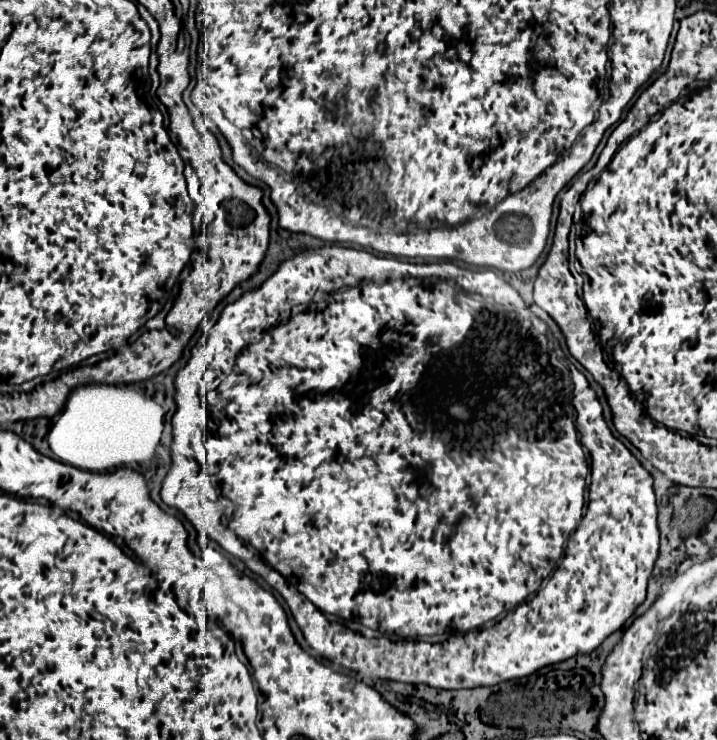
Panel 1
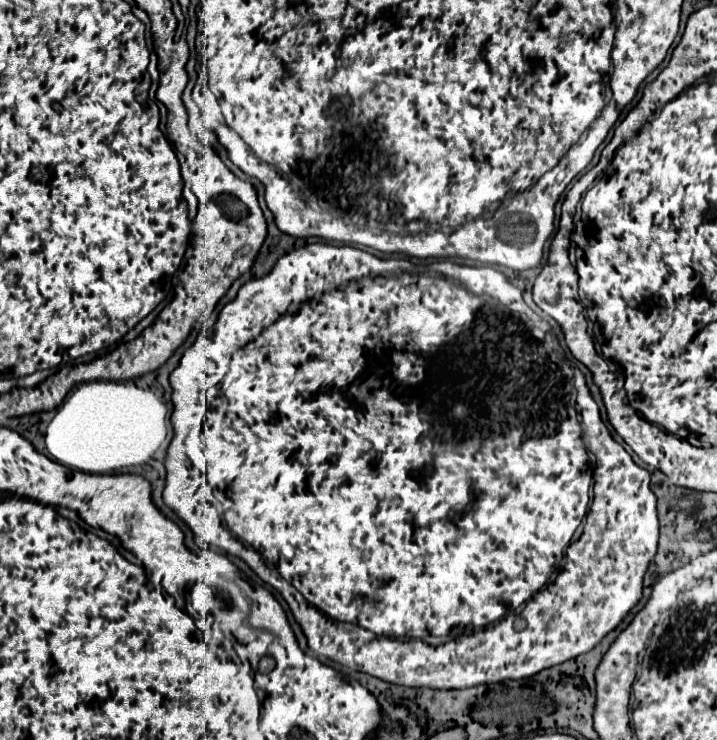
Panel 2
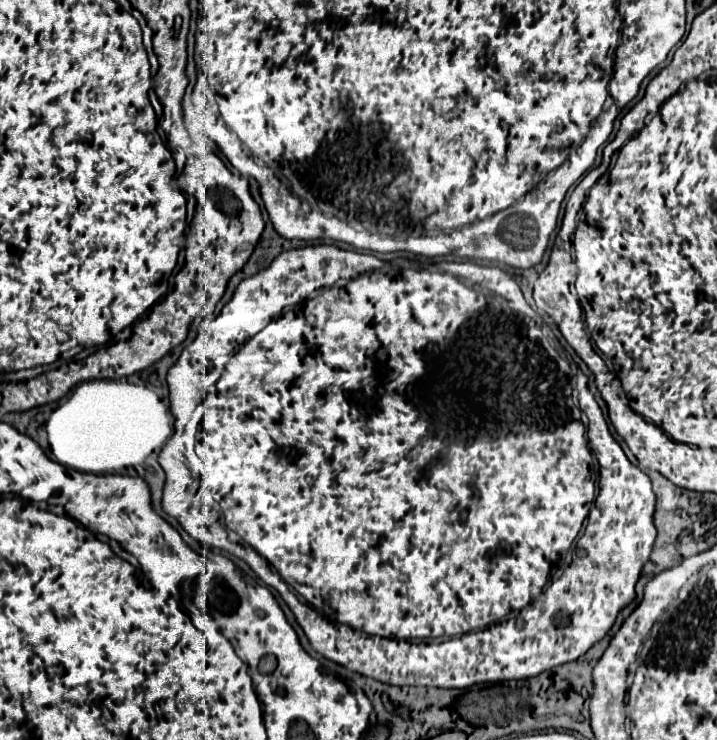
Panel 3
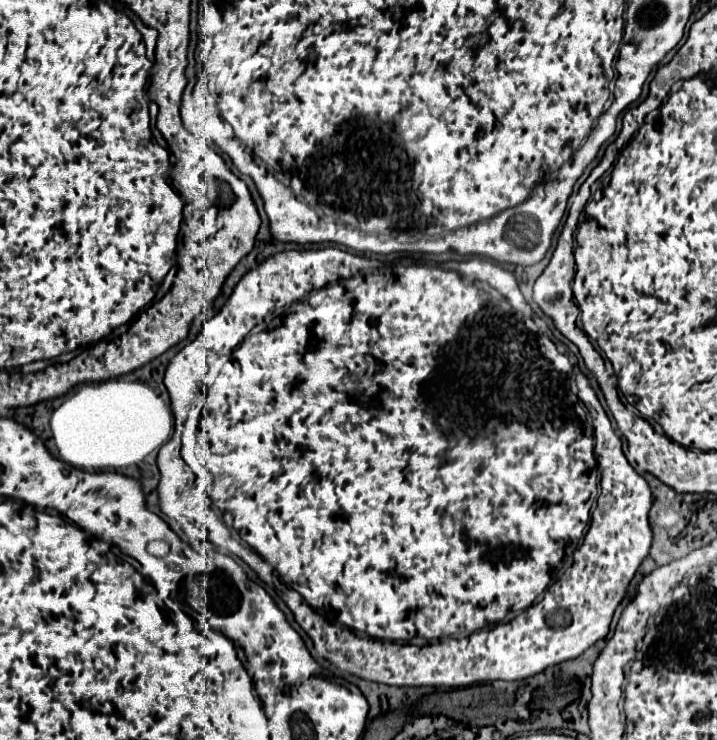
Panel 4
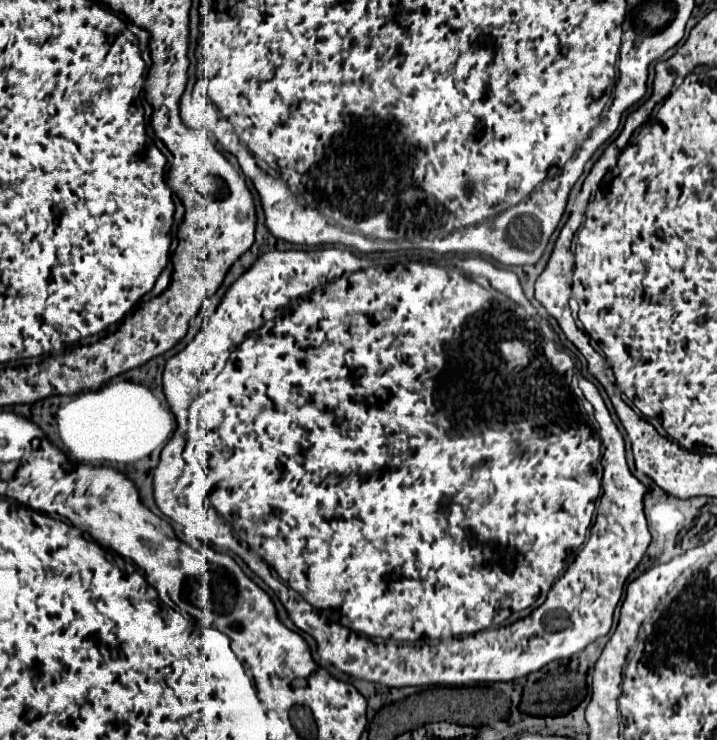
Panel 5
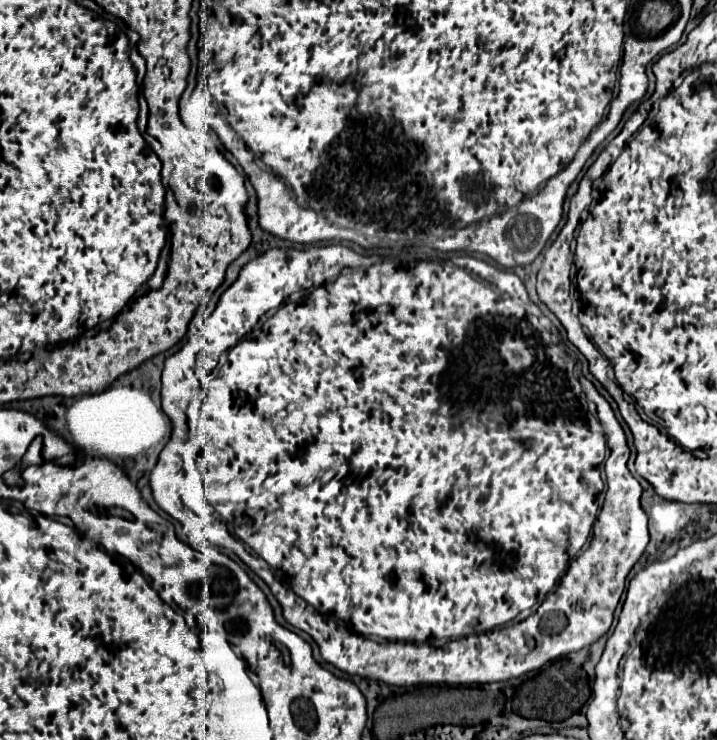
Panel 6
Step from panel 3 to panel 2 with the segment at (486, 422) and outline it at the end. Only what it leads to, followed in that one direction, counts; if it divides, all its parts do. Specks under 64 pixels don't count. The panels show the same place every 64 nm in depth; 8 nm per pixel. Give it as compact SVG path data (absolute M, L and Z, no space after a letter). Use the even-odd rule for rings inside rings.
M310 244L310 246L304 246L304 248L298 248L298 250L294 250L294 252L284 254L284 256L276 262L276 266L274 266L266 276L254 278L254 280L246 282L246 284L238 290L238 296L222 308L222 312L220 312L220 316L218 316L214 328L206 329L204 327L200 330L199 334L198 330L194 329L185 343L176 350L176 352L178 352L178 350L182 348L182 360L180 360L178 368L172 370L172 374L170 374L172 404L174 404L174 412L172 412L174 438L172 438L166 452L166 458L164 458L164 466L166 466L166 472L168 472L168 474L166 474L166 488L164 488L164 502L166 502L166 506L172 508L172 510L176 512L176 516L192 530L196 545L201 549L211 547L215 549L220 548L220 550L224 550L224 552L228 552L228 554L232 554L232 556L242 558L242 560L244 560L244 562L246 562L266 584L270 584L272 588L276 588L276 590L284 596L284 600L288 602L288 606L290 606L290 610L292 610L296 622L300 624L304 636L308 638L308 646L310 646L318 656L330 658L330 660L334 660L334 662L338 662L338 664L342 664L342 666L346 666L346 668L366 672L366 674L370 674L370 676L374 676L374 678L380 678L380 680L384 680L384 682L390 682L390 684L400 684L400 686L410 686L410 688L428 686L428 688L440 688L440 690L460 690L460 688L470 688L470 686L478 686L478 684L496 684L496 682L502 682L502 680L530 678L530 676L538 674L538 672L544 670L544 668L558 666L558 664L562 664L562 662L566 662L566 660L572 660L572 658L576 658L576 656L580 656L580 654L592 650L610 630L614 630L614 628L622 622L622 618L628 614L628 610L642 598L642 578L644 578L644 572L648 570L648 564L650 564L650 560L654 558L656 546L658 546L656 496L654 496L652 490L650 490L650 474L648 474L644 468L640 468L638 464L634 464L634 460L630 458L630 454L612 438L610 430L606 428L606 424L604 424L602 418L600 418L598 404L596 404L594 398L590 396L590 390L588 390L588 386L586 386L584 374L577 368L572 372L570 364L568 364L568 362L562 358L562 354L554 348L552 338L550 338L552 334L550 334L548 326L546 326L546 330L544 330L542 318L536 316L536 314L526 306L526 302L522 300L520 288L516 288L500 270L486 270L486 268L484 268L484 270L478 270L480 284L484 286L484 294L474 294L474 292L470 292L470 290L465 287L464 282L458 282L450 278L450 276L448 276L448 278L442 276L442 274L448 274L448 272L444 272L444 267L456 266L456 263L450 263L454 262L451 260L440 260L431 264L413 264L412 266L408 260L382 260L382 258L376 258L374 254L370 254L370 252L364 252L364 250L358 250L358 248L352 248L352 246L328 246L328 244ZM437 262L438 268L440 268L440 274L430 268L432 264ZM410 268L412 268L412 270L410 270ZM398 270L402 270L402 272L398 272ZM392 272L396 273L392 274ZM374 274L380 274L380 278L362 278L362 276L374 276ZM352 280L360 280L360 282L352 282ZM340 284L348 284L348 286L340 286ZM336 286L338 286L338 288L336 288ZM334 288L336 288L336 290L334 290ZM314 290L324 290L324 294L316 294ZM314 294L316 294L316 298L314 298ZM308 298L310 298L310 300L308 300ZM306 300L308 300L308 302L306 302ZM292 302L296 302L296 304L292 304ZM290 304L292 304L292 306L290 306ZM284 314L286 314L286 318L282 318ZM278 318L280 318L280 322L276 322ZM272 322L274 322L274 324L272 324ZM270 324L272 324L272 326L270 326ZM264 326L268 326L268 328L264 328ZM260 330L262 330L262 332L260 332ZM256 334L258 334L258 336L256 336ZM482 336L484 336L484 344L482 344ZM244 342L248 342L248 344L244 344ZM240 346L242 346L242 348L240 348ZM187 348L188 350L186 350ZM234 352L236 352L236 354L234 354ZM224 370L228 370L228 372L224 374ZM222 376L224 376L224 378L222 378ZM220 378L222 378L222 380L220 380ZM216 382L218 382L218 384L216 384ZM208 386L214 386L214 388L208 390ZM576 390L578 390L578 410L582 412L582 428L580 428L580 420L578 420L578 412L576 412ZM582 438L584 438L584 442L582 442ZM584 444L586 444L586 448L588 448L590 452L594 452L596 458L598 458L598 466L596 466L596 470L594 470L594 480L592 480L592 470L590 470L590 466L588 466L588 452L586 452ZM190 456L192 456L192 458L190 458ZM204 476L206 476L208 480L206 480ZM592 482L594 482L594 500L592 500L590 510L588 510L588 516L586 516L584 534L582 534L576 542L570 544L570 548L568 548L568 562L566 562L564 570L558 574L558 578L552 582L552 586L548 586L546 590L542 590L540 594L536 594L536 592L548 582L548 578L552 576L552 572L558 568L558 564L560 564L560 560L562 560L562 556L564 556L564 550L566 550L568 542L572 540L576 528L580 526L580 522L582 522L582 518L584 518L584 514L586 514L586 508L588 508L588 498L590 498L588 492L590 492ZM208 484L210 484L210 486L208 486ZM212 490L214 490L216 496L212 494ZM216 500L218 500L218 502L216 502ZM220 504L224 506L224 516L222 516ZM224 518L226 518L226 524L228 524L228 526L224 526ZM228 528L230 528L230 530L228 530ZM230 532L234 532L234 534L236 534L240 540L244 540L246 544L240 542L240 540L236 540L236 538L232 538ZM462 540L464 540L464 542L462 542ZM562 540L564 540L564 546L562 546ZM248 544L250 544L250 546L248 546ZM256 550L258 550L266 560L260 558L260 554L258 554ZM416 562L418 562L418 564L416 564ZM272 564L274 564L274 566L272 566ZM422 568L424 568L424 570L422 570ZM276 570L278 570L278 572L276 572ZM534 594L536 594L536 598L532 598ZM530 598L532 598L532 600L530 600ZM528 600L530 600L530 602L528 602ZM524 602L528 602L528 604L522 608L522 612L520 612L520 614L512 614L512 612L516 612L516 610L512 610L512 608L520 608ZM506 614L510 614L510 616L506 616ZM504 616L506 616L506 618L504 618ZM502 618L504 618L504 620L502 620ZM496 620L500 620L500 622L496 622ZM492 622L496 622L496 624L492 624ZM488 624L490 624L490 626L488 626ZM484 626L486 626L486 628L484 628ZM478 628L482 628L482 630L478 630ZM362 630L368 630L368 632L372 632L372 634L364 634ZM456 634L458 634L458 636L456 636ZM424 636L450 636L450 640L444 642L444 644L432 646L432 644L426 644L426 642L418 640L418 638L424 638ZM454 636L456 636L456 638L454 638Z

